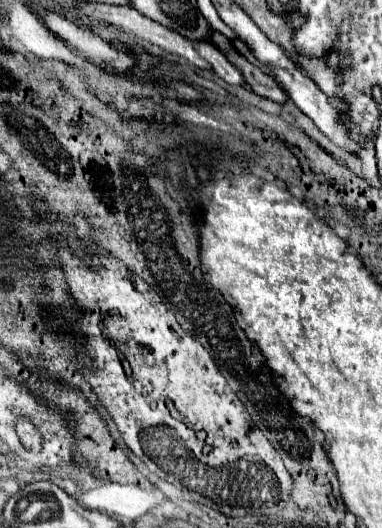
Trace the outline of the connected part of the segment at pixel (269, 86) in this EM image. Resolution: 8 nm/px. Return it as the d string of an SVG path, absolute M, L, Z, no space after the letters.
M214 33L212 35L212 45L220 47L220 51L244 73L244 79L248 81L248 85L252 87L252 91L256 95L266 97L266 99L276 101L276 103L286 103L288 101L288 95L284 93L284 89L270 75L264 75L256 65L252 65L244 55L240 55L224 35Z

